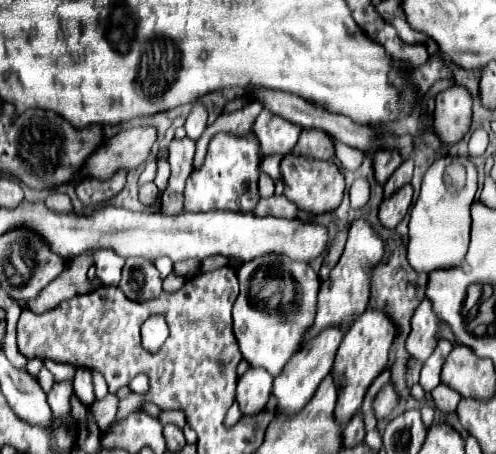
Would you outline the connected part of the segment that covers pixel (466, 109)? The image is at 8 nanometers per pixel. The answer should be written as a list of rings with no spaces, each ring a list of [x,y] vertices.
[[[451,86],[437,94],[433,112],[433,132],[451,146],[457,144],[471,126],[471,96],[461,86]]]

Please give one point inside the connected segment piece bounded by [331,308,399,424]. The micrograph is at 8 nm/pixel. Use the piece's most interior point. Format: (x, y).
(363, 354)

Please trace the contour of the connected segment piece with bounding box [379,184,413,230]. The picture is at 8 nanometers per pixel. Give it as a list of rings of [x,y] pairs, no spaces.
[[[407,184],[403,186],[399,192],[395,192],[391,198],[385,198],[381,208],[379,208],[379,220],[385,228],[395,228],[403,216],[407,214],[409,206],[411,206],[411,200],[413,200],[413,186]]]

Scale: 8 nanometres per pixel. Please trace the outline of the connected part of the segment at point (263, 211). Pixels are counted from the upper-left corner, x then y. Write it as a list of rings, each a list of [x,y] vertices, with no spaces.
[[[271,196],[271,198],[261,198],[251,214],[255,214],[255,216],[269,216],[271,214],[277,218],[295,218],[297,208],[285,196]]]

